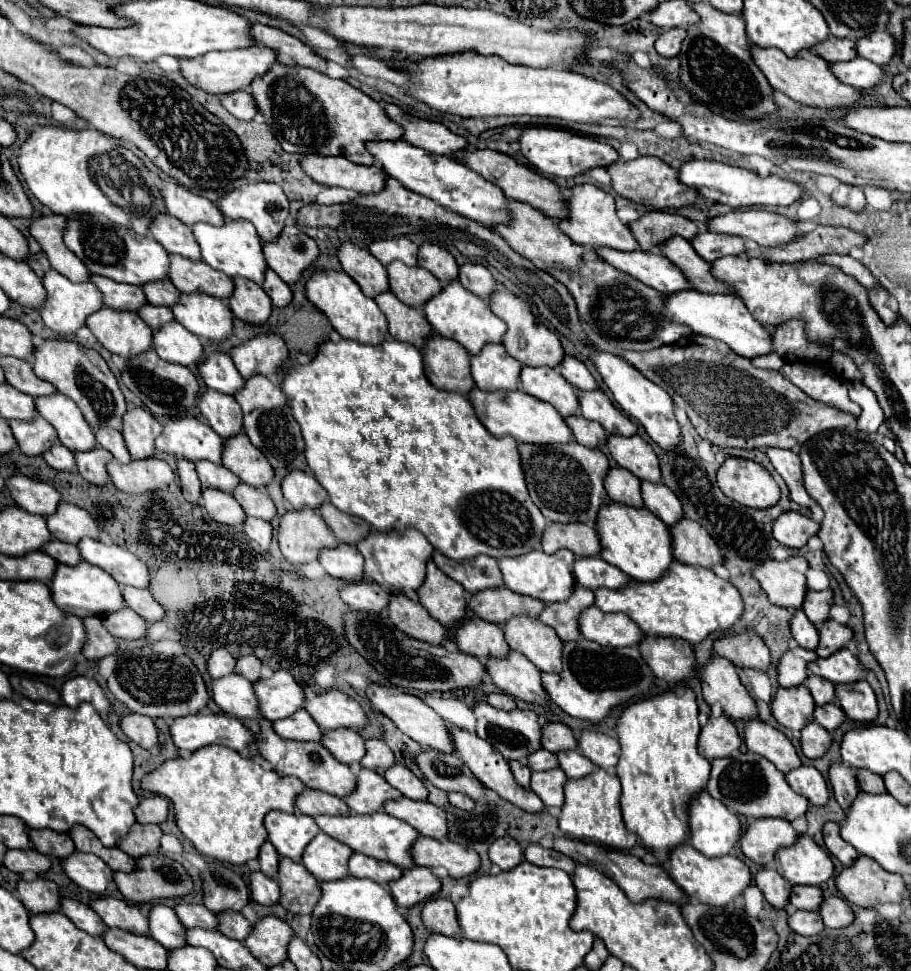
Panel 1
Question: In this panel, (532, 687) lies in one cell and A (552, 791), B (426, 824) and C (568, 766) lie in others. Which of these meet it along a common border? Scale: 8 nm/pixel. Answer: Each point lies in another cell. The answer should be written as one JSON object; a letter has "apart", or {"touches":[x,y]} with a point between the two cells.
{"A":"apart","B":"apart","C":"apart"}

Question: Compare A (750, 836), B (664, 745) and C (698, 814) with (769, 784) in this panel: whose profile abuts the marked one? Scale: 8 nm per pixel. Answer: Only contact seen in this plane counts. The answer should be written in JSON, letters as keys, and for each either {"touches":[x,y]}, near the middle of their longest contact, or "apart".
{"A":{"touches":[771,816]},"B":{"touches":[709,774]},"C":{"touches":[721,801]}}

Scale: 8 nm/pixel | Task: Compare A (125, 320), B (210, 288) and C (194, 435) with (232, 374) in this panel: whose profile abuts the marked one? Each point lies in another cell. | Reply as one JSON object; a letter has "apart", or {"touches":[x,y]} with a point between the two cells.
{"A":"apart","B":"apart","C":"apart"}

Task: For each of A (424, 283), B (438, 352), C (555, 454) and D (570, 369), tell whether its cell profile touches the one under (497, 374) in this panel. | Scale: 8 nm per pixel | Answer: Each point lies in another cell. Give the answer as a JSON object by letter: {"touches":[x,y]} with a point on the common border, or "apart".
{"A":"apart","B":{"touches":[471,372]},"C":"apart","D":"apart"}

